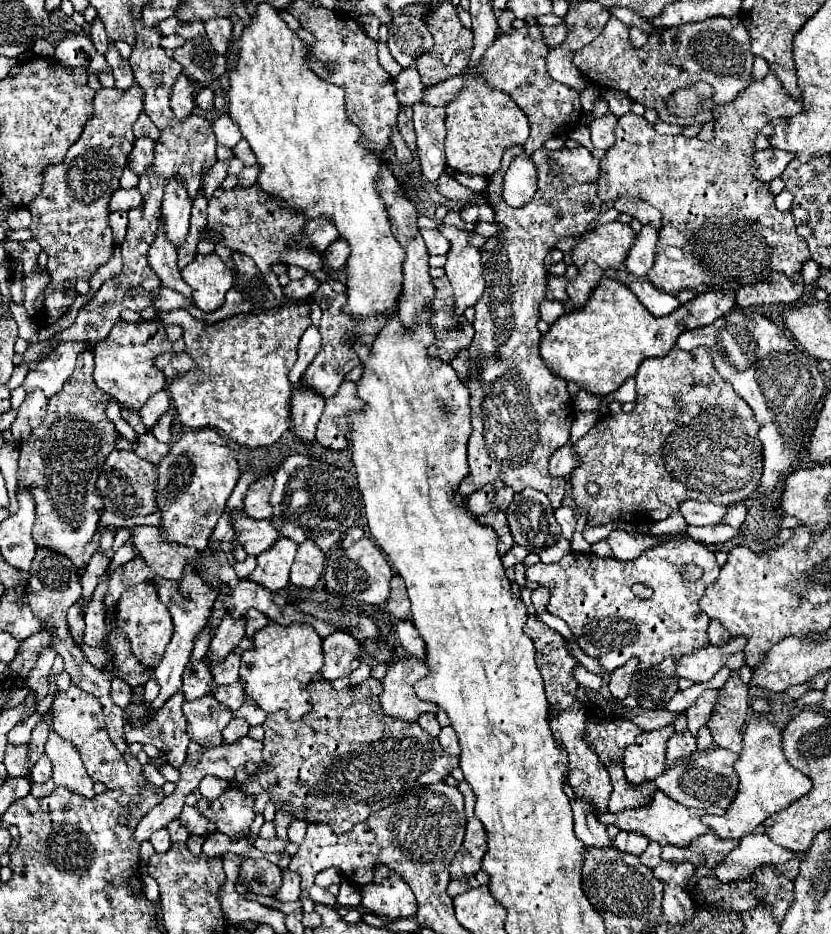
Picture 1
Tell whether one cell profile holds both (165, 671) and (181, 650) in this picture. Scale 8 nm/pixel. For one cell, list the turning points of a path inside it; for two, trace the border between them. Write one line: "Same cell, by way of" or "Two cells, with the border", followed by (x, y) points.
Same cell, by way of (171, 661)

